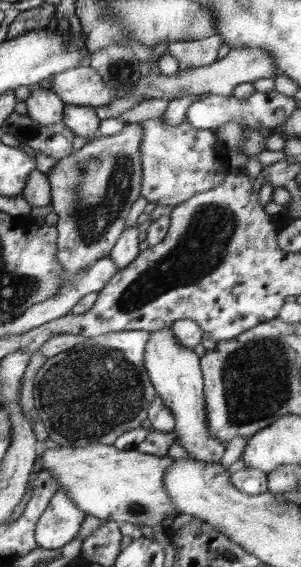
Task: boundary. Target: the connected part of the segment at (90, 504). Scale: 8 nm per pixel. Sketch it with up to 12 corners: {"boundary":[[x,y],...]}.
{"boundary":[[96,443],[42,447],[85,515],[163,531],[176,459]]}

